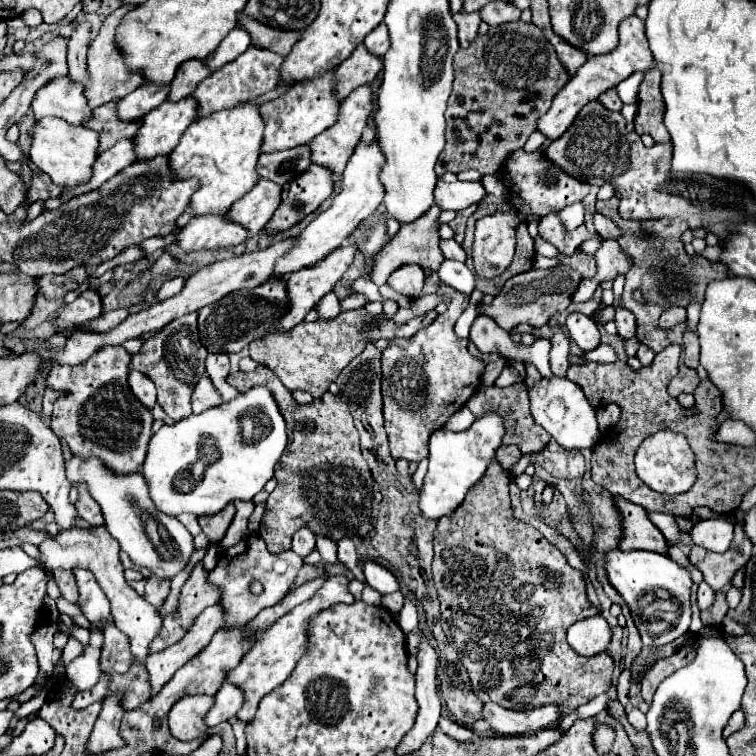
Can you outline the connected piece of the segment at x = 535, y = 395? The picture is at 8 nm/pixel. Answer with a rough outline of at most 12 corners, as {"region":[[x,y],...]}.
{"region":[[566,377],[528,389],[532,419],[564,449],[594,447],[596,411]]}

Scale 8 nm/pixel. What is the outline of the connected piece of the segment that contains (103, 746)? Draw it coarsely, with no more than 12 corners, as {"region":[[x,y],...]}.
{"region":[[120,695],[104,699],[86,743],[88,755],[124,745]]}

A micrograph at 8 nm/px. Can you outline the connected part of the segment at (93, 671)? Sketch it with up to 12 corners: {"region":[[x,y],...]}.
{"region":[[92,633],[88,647],[68,667],[66,677],[78,691],[100,679],[98,651],[104,635]]}

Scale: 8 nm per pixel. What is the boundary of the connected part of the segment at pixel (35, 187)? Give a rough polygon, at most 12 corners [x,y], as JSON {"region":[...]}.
{"region":[[45,173],[32,175],[22,207],[62,193]]}

